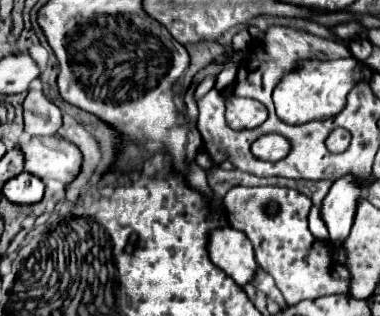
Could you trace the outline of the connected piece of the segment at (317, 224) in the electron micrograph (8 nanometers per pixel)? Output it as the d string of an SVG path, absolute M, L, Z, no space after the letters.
M316 206L310 210L308 220L310 220L310 232L312 232L312 236L316 240L328 240L328 230L326 230L326 226L324 226L324 222L320 218L320 210Z

